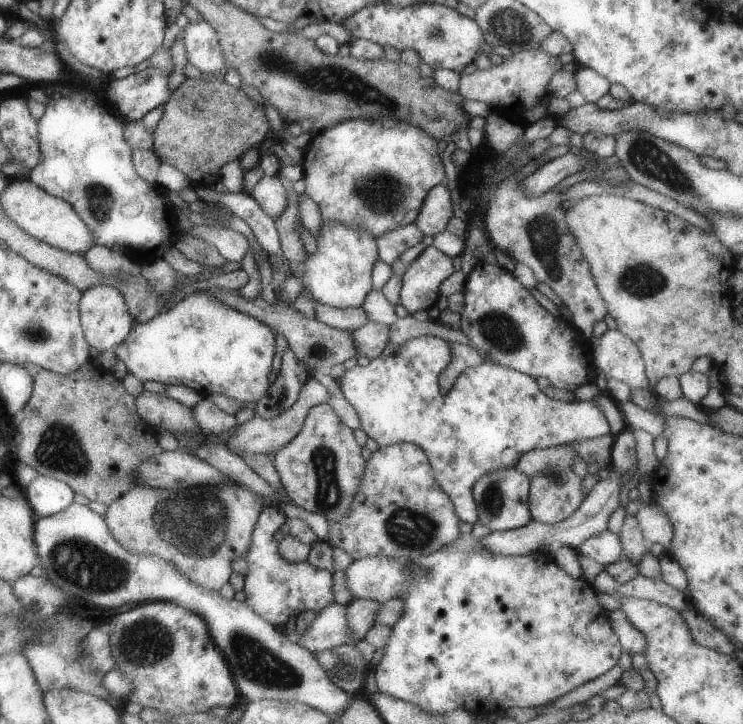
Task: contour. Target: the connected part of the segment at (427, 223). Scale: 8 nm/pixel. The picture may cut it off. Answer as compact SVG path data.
M437 184L427 192L413 224L421 234L433 237L439 232L446 231L449 218L456 213L458 211L453 208L451 194L449 194L446 184Z

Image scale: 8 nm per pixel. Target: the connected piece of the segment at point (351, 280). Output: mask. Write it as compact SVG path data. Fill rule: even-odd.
M322 222L315 252L308 254L299 282L320 304L337 309L361 307L372 290L370 274L377 260L375 238L367 230L347 228L341 222Z

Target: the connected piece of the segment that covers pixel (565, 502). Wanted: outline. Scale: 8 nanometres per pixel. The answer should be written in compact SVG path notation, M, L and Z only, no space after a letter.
M565 464L547 466L543 472L529 479L528 508L532 520L547 525L553 525L571 516L577 506L586 497L583 496L583 480L573 473L573 470Z

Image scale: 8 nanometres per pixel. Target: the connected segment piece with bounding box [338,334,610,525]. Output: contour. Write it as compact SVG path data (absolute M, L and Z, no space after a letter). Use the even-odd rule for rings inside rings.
M429 334L407 340L397 352L389 356L377 356L367 366L354 366L343 372L339 390L343 398L353 406L359 429L378 446L408 443L421 448L433 472L433 480L439 490L449 498L455 516L464 523L477 523L477 508L471 494L473 482L489 470L515 467L521 454L546 447L557 447L607 435L609 424L594 400L561 402L547 398L539 390L536 380L515 370L503 368L495 363L483 362L475 368L465 368L447 392L441 392L437 382L439 373L451 360L449 342Z

